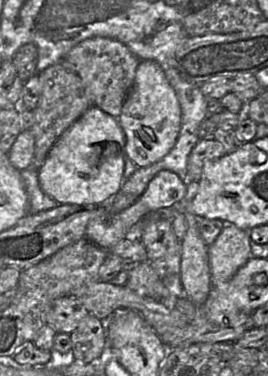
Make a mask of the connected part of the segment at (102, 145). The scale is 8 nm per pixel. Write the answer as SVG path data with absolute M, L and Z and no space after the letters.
M91 106L63 132L49 150L38 170L41 190L58 204L99 205L120 189L126 156L125 143L125 134L118 118L112 117L97 106Z

